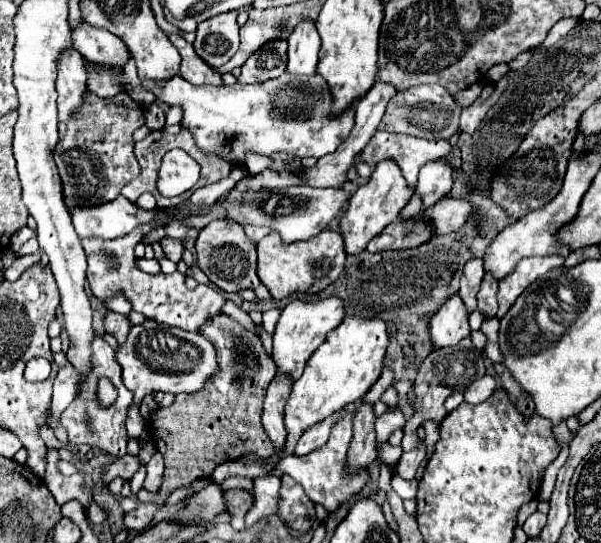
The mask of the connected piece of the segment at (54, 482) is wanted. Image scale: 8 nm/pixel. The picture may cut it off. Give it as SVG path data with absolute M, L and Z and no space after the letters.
M49 451L49 461L47 461L47 471L43 475L43 483L53 493L57 505L65 505L71 499L77 499L83 511L87 511L91 505L91 493L83 485L83 475L75 473L73 477L63 477L57 471L57 461L59 461L59 453Z

